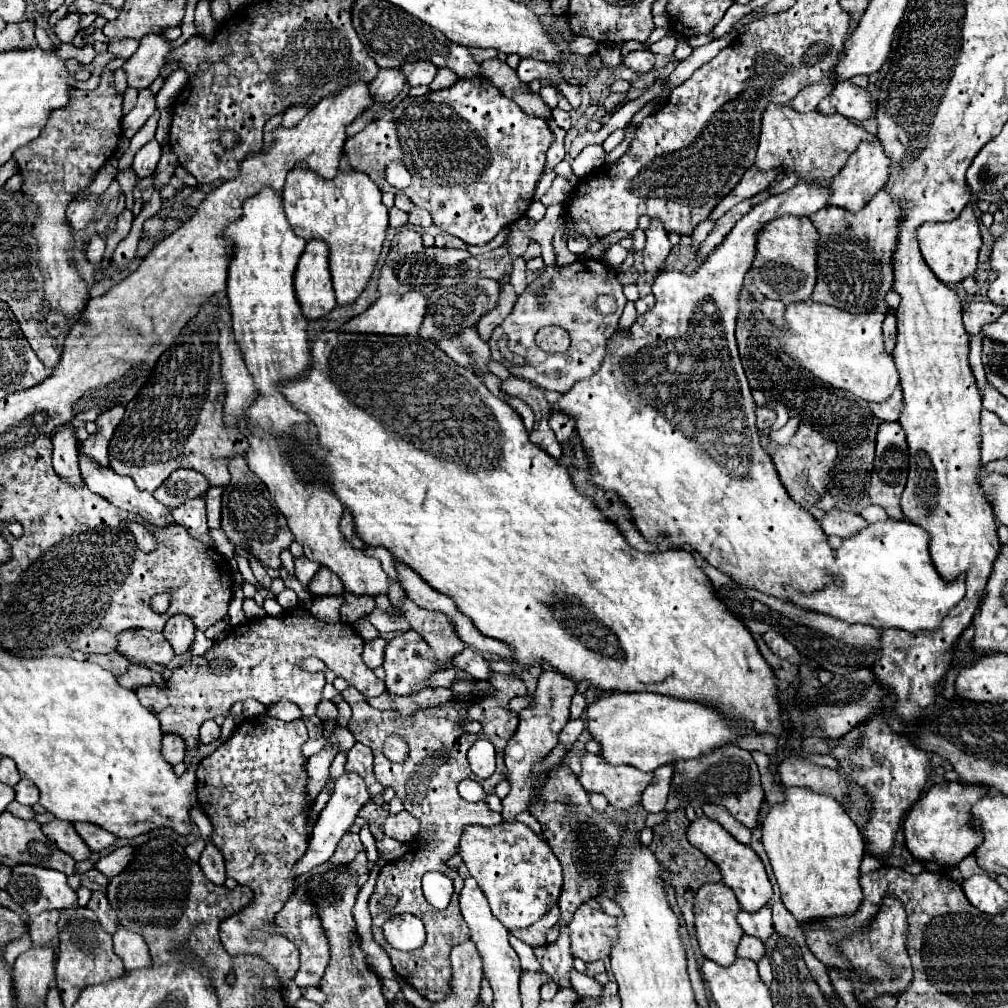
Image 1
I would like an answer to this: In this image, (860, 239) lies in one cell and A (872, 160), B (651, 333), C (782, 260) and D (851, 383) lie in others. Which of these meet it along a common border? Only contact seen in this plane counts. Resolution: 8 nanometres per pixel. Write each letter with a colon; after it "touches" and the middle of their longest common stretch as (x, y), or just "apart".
A: touches (860, 209)
B: touches (819, 210)
C: touches (817, 254)
D: touches (840, 308)

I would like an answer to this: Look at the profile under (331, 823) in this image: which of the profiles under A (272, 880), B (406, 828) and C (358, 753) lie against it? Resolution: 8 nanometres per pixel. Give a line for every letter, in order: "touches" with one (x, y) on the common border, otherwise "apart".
A: touches (298, 860)
B: apart
C: touches (357, 774)

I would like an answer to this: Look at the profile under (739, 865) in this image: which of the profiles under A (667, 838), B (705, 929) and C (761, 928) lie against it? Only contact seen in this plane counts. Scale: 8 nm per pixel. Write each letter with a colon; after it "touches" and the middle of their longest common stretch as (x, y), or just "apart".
A: touches (702, 853)
B: touches (734, 894)
C: touches (754, 911)

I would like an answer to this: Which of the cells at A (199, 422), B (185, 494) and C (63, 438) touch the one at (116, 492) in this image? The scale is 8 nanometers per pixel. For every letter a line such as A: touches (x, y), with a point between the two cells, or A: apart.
A: touches (130, 478)
B: touches (159, 502)
C: touches (77, 461)

